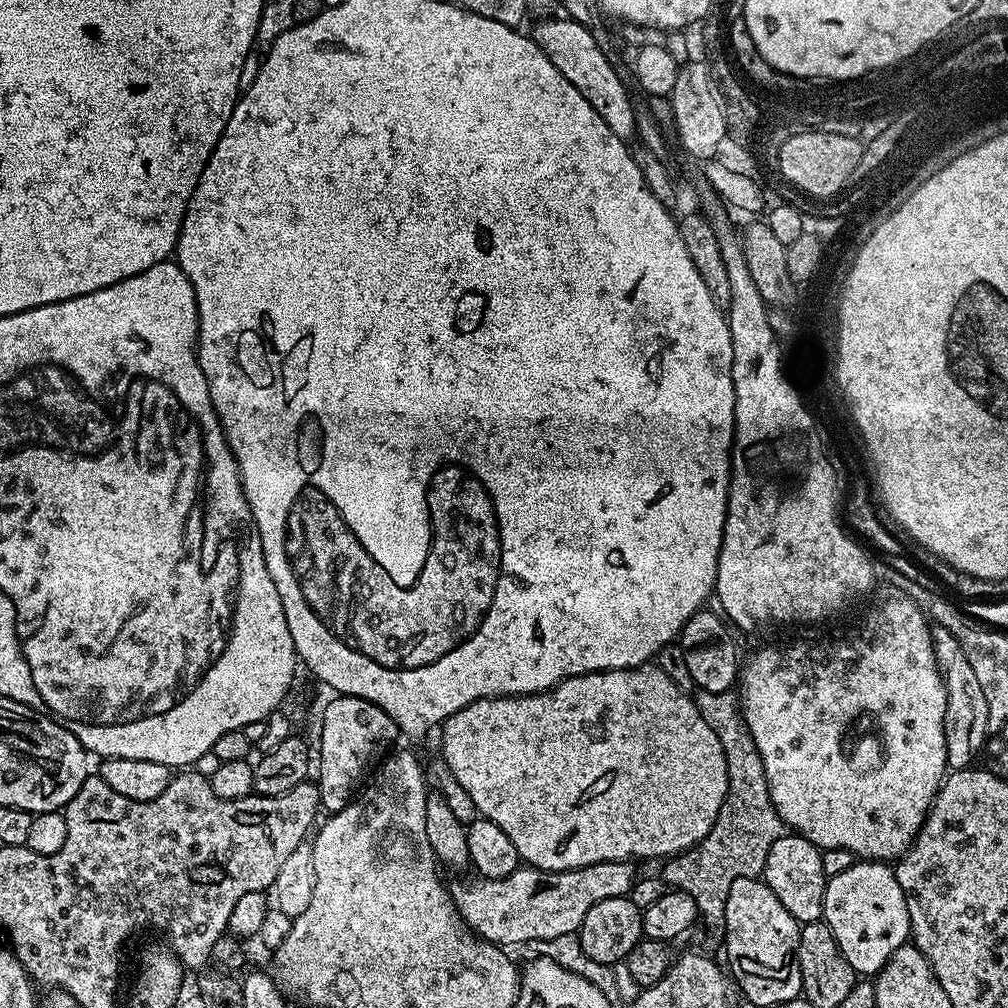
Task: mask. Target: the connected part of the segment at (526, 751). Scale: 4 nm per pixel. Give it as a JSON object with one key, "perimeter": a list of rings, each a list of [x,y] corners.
{"perimeter":[[[652,662],[638,668],[587,672],[564,680],[549,691],[535,692],[529,696],[493,696],[491,700],[475,700],[444,721],[439,732],[443,767],[447,768],[458,786],[470,794],[477,813],[483,819],[494,822],[494,826],[498,826],[498,830],[502,830],[502,834],[514,842],[514,850],[518,850],[521,861],[527,867],[540,868],[544,872],[578,870],[598,862],[659,861],[661,858],[679,856],[689,848],[695,848],[704,841],[706,834],[710,834],[728,793],[726,754],[722,750],[722,742],[718,742],[718,734],[714,734],[706,718],[702,718],[695,699],[670,682],[670,678],[666,678],[666,674],[662,674],[662,670]]]}

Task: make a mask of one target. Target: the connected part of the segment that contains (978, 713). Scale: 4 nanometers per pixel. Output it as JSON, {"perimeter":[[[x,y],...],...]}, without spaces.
{"perimeter":[[[939,626],[931,629],[932,645],[936,655],[936,664],[940,667],[940,677],[946,686],[946,712],[944,718],[944,733],[946,734],[946,758],[948,768],[973,767],[976,755],[985,751],[985,745],[990,737],[988,719],[990,710],[986,710],[986,694],[982,694],[982,685],[974,674],[958,638],[950,634],[950,630]]]}

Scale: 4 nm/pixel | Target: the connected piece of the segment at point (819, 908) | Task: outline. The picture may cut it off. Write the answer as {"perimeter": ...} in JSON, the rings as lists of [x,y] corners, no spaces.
{"perimeter":[[[785,834],[770,846],[770,854],[766,854],[766,866],[762,877],[766,886],[774,890],[774,898],[786,906],[786,910],[796,920],[796,923],[803,926],[806,924],[815,924],[823,917],[824,914],[824,895],[828,885],[827,874],[822,870],[822,851],[816,848],[810,841],[795,834]]]}

